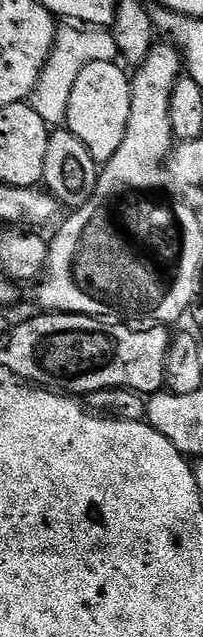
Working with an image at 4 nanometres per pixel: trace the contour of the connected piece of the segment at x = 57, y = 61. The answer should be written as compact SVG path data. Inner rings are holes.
M67 23L64 26L64 29L63 26L56 28L51 54L29 98L29 104L35 108L37 115L41 115L41 119L45 119L48 127L59 127L66 122L73 83L77 83L77 75L81 75L89 63L115 61L120 56L114 35L106 28L84 27L78 23Z

